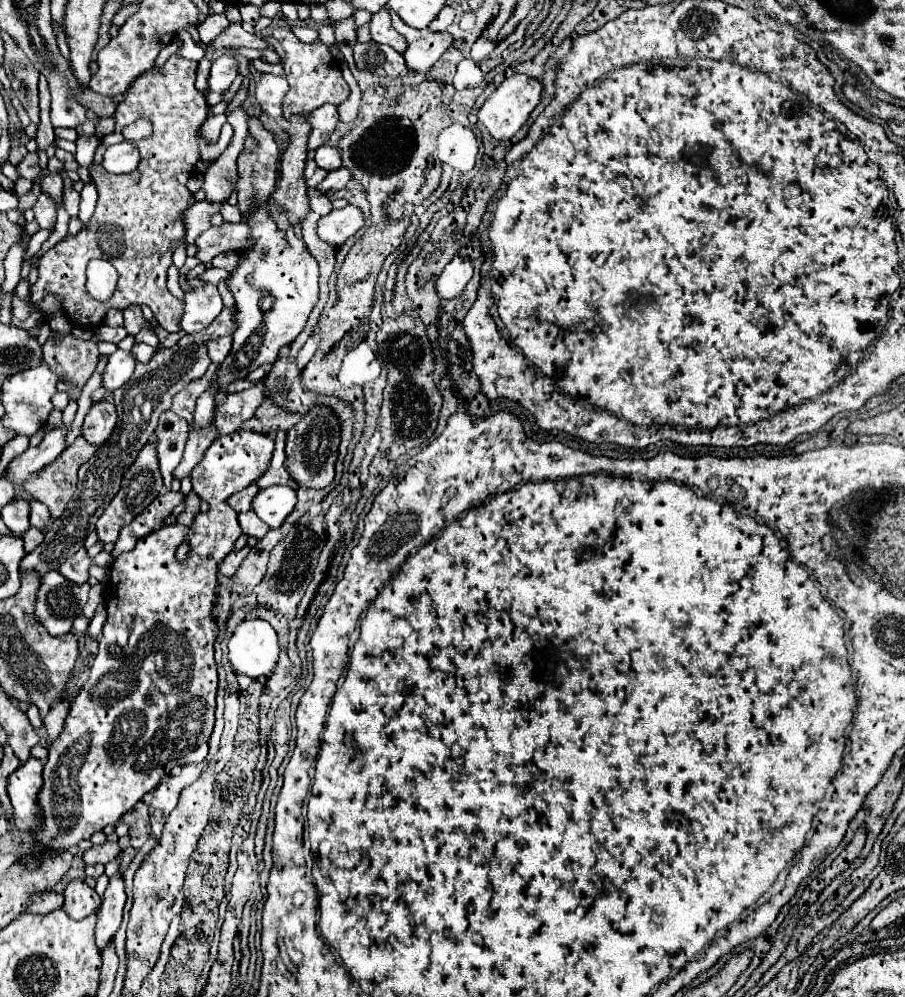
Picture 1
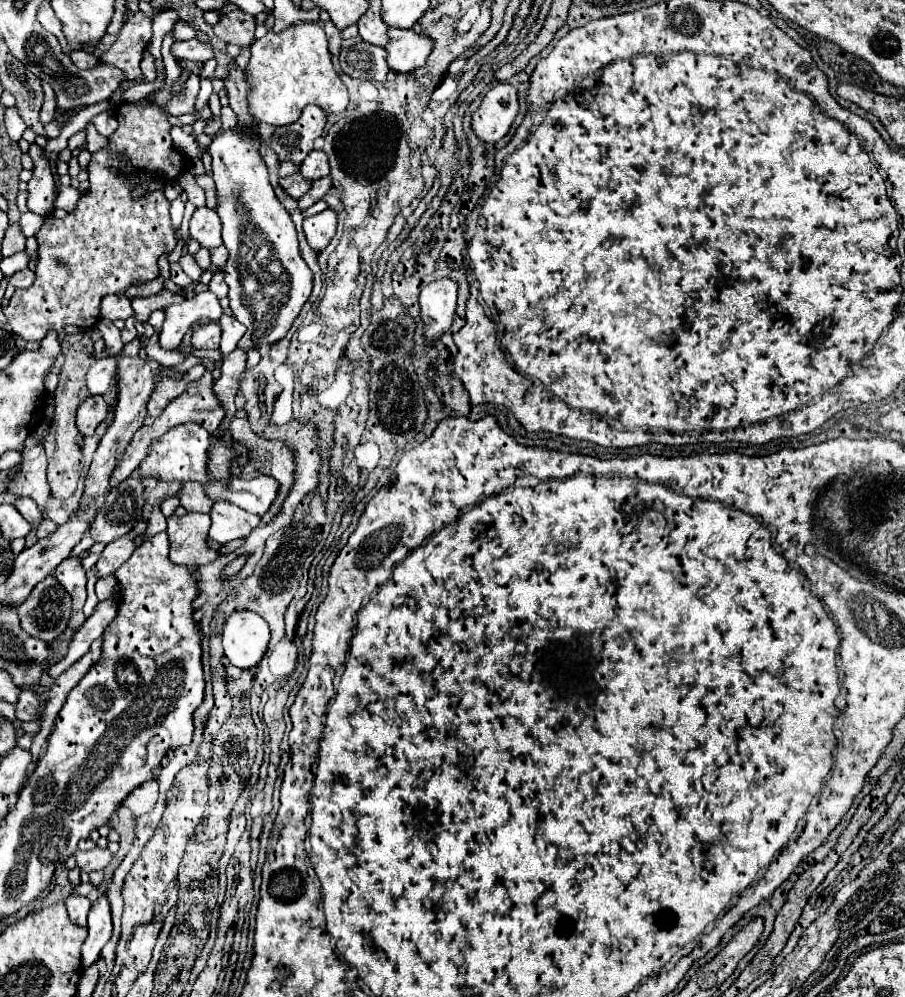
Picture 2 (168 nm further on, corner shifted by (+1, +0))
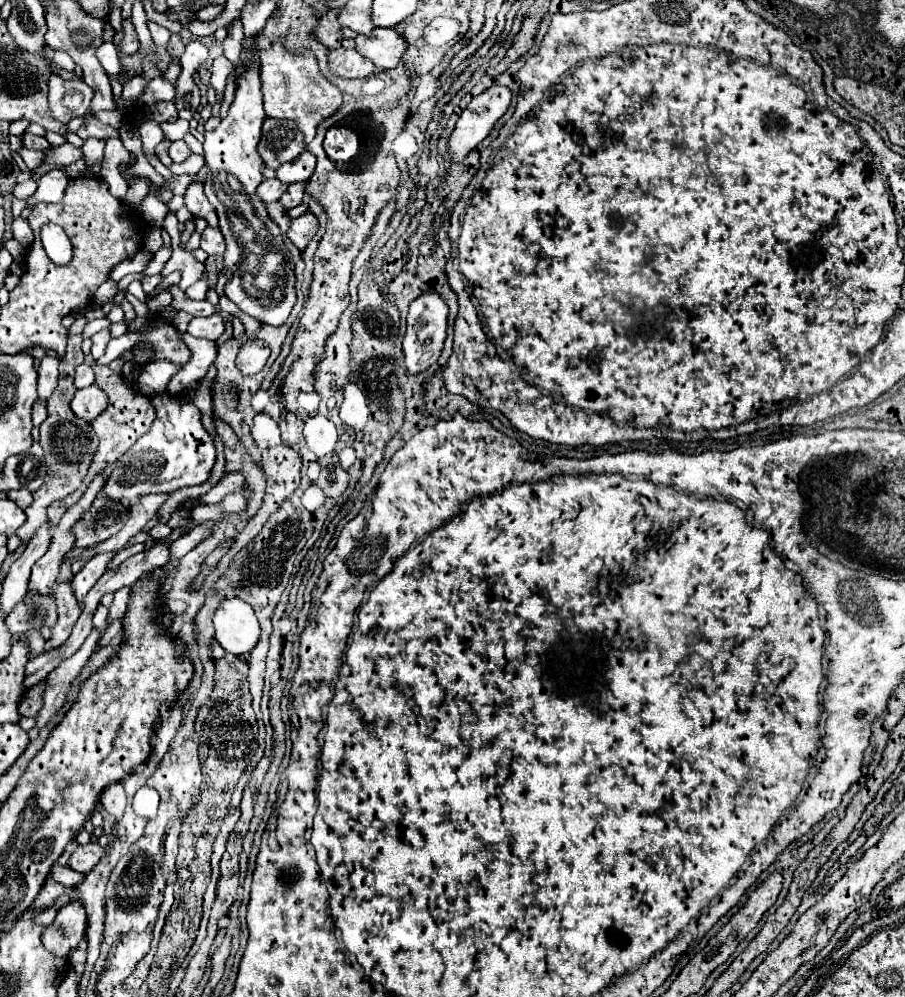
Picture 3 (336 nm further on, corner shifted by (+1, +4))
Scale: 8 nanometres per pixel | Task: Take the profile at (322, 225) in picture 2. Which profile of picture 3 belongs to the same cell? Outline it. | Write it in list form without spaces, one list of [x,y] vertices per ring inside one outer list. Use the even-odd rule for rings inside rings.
[[[306,212],[306,214],[302,214],[290,222],[288,238],[302,252],[316,232],[318,232],[318,220],[310,212]]]

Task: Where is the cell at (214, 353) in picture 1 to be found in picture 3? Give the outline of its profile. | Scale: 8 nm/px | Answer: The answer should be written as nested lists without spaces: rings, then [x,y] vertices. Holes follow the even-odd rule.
[[[212,314],[212,316],[208,316],[208,318],[192,318],[186,332],[192,334],[192,336],[196,336],[196,338],[218,340],[220,334],[224,332],[222,316],[220,316],[220,314]]]

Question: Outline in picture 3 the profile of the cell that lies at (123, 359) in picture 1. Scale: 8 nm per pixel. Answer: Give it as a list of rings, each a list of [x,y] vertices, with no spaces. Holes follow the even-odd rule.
[[[80,364],[76,368],[76,376],[74,376],[74,386],[76,388],[86,388],[94,384],[94,370],[90,364]]]

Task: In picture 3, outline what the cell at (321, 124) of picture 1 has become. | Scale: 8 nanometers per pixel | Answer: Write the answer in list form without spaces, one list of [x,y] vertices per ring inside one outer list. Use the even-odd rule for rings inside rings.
[[[266,118],[262,124],[262,138],[258,154],[268,168],[278,168],[284,162],[292,162],[304,150],[304,140],[294,122]]]

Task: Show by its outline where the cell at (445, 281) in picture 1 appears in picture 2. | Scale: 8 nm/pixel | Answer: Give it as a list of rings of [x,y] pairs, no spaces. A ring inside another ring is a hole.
[[[440,278],[420,292],[420,312],[424,320],[424,336],[428,342],[442,336],[454,318],[458,282],[454,278]]]

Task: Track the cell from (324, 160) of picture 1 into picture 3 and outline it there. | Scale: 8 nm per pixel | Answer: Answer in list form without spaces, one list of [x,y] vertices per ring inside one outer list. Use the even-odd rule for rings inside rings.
[[[304,150],[296,160],[286,162],[280,168],[276,168],[276,178],[280,178],[280,182],[286,182],[286,184],[306,182],[312,176],[314,166],[316,166],[314,156]]]

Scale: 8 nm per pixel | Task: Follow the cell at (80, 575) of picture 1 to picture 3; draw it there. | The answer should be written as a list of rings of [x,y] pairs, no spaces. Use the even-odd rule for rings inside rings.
[[[70,582],[58,584],[54,598],[56,598],[56,608],[58,608],[58,620],[50,628],[52,634],[50,634],[50,638],[46,640],[46,646],[44,646],[46,652],[62,646],[68,640],[68,636],[70,636],[70,632],[72,632],[78,616],[80,616],[80,608],[78,608],[78,602],[72,594]]]

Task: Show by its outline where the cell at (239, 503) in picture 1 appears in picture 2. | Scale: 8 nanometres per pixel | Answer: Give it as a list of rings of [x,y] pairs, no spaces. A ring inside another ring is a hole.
[[[130,530],[128,534],[124,534],[122,538],[116,538],[116,542],[108,544],[104,548],[104,552],[100,554],[100,560],[96,562],[96,572],[100,578],[114,574],[116,566],[120,566],[120,562],[128,560],[128,554],[132,554],[132,550],[136,550],[136,530]]]

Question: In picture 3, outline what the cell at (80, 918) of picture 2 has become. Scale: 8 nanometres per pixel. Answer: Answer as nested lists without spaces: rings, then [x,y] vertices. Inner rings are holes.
[[[68,902],[62,906],[54,918],[54,922],[44,930],[42,944],[60,958],[68,958],[68,954],[80,944],[84,938],[84,908],[80,902]],[[60,934],[60,940],[56,940]]]

